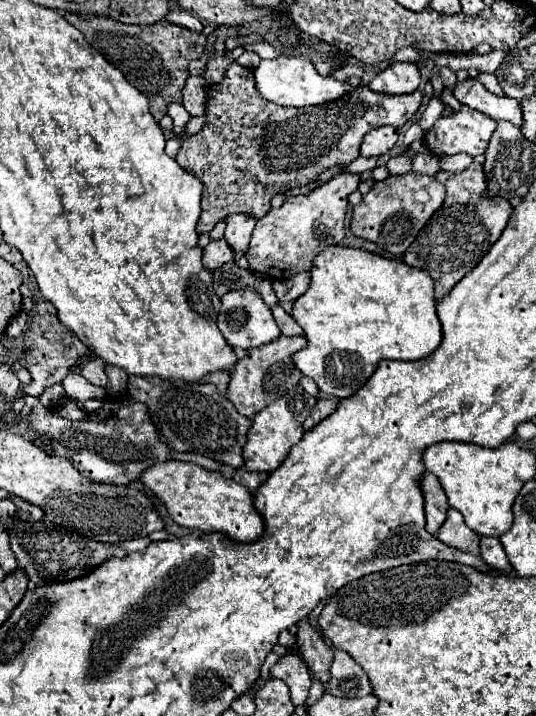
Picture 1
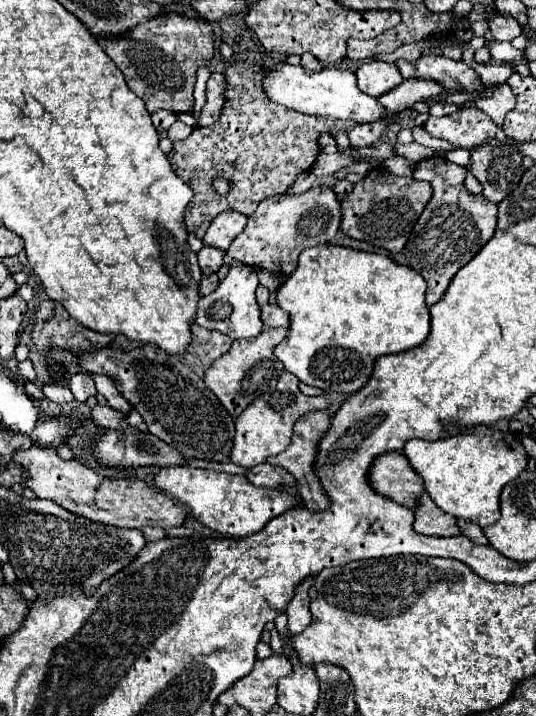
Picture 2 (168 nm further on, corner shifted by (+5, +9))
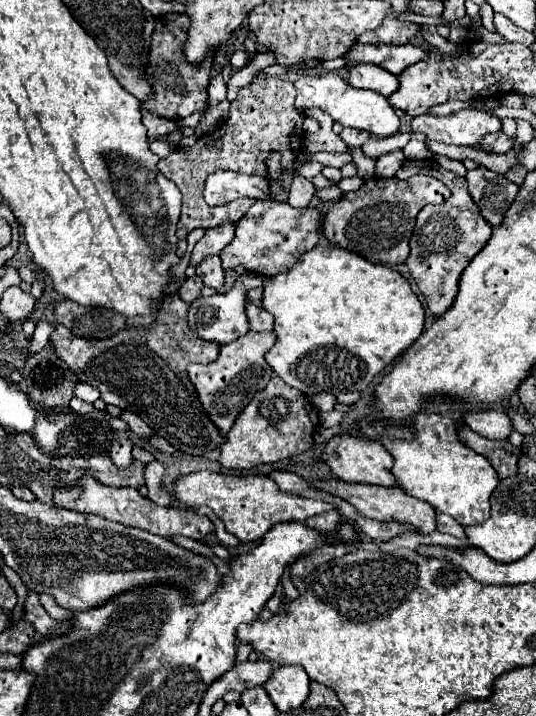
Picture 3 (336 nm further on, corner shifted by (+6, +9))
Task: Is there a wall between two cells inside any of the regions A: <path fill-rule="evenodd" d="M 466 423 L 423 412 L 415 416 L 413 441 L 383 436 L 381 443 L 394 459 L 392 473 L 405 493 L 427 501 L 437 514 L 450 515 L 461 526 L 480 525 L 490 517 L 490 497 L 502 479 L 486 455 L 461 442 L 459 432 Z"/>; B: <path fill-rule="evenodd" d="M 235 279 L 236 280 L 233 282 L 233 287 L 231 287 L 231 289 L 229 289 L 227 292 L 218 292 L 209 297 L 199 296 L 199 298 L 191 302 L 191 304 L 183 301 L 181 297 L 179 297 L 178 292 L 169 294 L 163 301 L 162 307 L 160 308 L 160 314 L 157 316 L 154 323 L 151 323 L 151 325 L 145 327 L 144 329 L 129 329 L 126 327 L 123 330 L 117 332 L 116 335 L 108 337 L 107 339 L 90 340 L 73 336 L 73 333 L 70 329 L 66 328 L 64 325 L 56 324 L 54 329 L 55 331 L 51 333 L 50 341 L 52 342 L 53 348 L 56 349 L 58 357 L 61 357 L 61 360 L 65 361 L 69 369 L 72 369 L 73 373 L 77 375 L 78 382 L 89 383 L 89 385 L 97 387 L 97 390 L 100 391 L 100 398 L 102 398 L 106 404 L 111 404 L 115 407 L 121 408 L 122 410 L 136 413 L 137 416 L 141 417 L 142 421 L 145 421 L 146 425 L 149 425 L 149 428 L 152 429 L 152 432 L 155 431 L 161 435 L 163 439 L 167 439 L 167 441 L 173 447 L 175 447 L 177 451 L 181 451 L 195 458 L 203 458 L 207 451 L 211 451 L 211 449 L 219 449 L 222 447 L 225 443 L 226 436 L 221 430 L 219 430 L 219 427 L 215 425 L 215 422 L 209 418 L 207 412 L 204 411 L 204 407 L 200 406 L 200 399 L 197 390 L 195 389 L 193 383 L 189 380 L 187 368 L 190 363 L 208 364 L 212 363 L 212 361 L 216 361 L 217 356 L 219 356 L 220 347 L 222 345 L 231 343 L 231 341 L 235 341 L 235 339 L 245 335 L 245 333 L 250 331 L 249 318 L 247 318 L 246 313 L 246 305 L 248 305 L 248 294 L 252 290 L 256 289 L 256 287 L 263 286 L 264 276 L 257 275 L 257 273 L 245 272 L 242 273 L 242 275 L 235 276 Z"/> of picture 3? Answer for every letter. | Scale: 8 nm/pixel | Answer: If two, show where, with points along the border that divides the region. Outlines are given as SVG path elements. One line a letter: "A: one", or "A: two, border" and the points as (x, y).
A: one
B: two, border (190, 304), (186, 317), (188, 325), (203, 339), (215, 340), (221, 345)

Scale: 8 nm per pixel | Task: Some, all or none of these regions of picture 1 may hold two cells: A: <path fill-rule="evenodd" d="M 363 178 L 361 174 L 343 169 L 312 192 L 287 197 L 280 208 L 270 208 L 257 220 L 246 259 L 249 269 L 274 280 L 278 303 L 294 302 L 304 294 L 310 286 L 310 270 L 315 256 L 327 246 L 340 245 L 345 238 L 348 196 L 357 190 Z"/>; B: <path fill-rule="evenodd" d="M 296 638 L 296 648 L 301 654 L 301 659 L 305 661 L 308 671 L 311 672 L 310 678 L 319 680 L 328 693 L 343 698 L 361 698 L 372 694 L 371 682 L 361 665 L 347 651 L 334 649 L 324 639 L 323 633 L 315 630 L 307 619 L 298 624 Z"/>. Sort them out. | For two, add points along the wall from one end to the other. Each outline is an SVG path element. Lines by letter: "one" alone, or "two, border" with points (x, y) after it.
A: two, border (309, 271), (298, 271), (289, 276), (285, 275), (281, 279), (274, 280)
B: two, border (333, 648), (331, 650), (333, 658), (328, 671), (327, 689)

